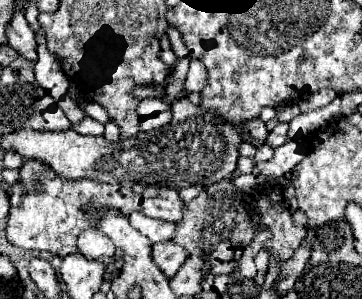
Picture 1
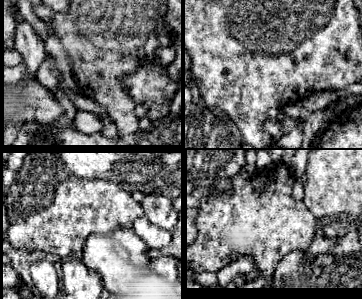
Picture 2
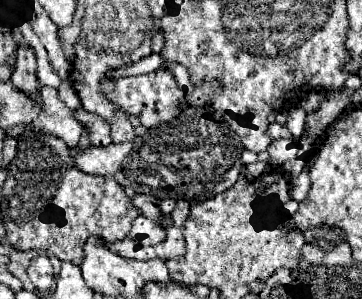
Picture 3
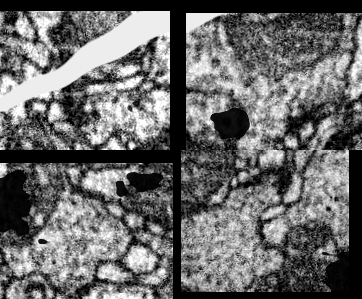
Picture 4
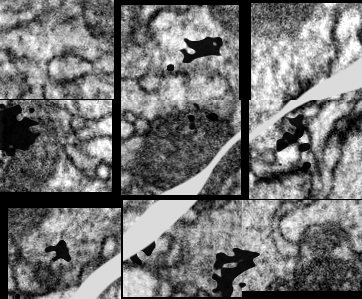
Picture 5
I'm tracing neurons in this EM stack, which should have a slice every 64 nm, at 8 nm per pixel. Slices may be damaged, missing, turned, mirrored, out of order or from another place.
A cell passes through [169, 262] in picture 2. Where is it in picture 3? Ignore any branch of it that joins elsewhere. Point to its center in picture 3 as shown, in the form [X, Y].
[109, 273]

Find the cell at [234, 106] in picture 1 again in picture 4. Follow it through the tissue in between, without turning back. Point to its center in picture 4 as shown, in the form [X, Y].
[293, 62]

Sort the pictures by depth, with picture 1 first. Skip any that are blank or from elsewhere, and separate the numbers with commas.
1, 2, 3, 4, 5

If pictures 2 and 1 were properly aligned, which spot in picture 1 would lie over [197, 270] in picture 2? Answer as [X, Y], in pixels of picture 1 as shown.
[191, 281]

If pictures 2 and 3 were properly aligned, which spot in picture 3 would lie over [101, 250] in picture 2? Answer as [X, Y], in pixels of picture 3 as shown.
[98, 247]

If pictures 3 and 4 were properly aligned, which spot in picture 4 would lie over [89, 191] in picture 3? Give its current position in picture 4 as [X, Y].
[84, 212]

